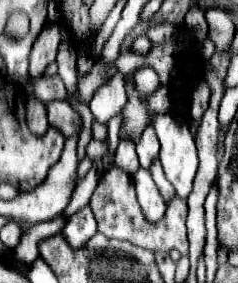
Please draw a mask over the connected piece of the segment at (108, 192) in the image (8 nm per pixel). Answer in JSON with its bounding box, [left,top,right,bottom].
[91,166,189,256]

